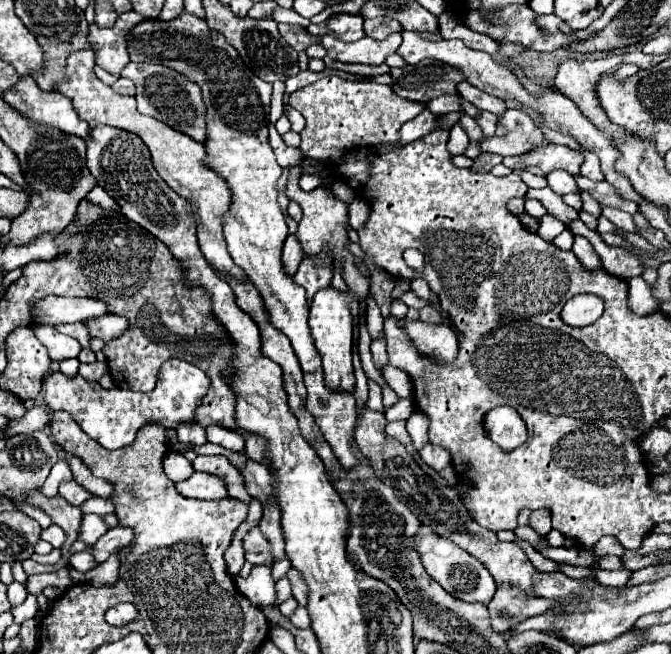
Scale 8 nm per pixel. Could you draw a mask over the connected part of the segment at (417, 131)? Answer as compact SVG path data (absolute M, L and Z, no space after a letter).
M424 109L413 120L404 123L400 129L400 140L397 145L407 145L428 133L432 133L434 129L438 129L438 119L440 117L433 115L428 109Z

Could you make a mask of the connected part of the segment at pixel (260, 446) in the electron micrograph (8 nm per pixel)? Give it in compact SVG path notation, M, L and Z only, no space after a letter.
M238 429L238 433L242 433L244 439L246 439L246 451L248 451L248 457L254 459L254 461L258 459L258 463L264 463L264 465L266 465L266 459L264 459L266 443L264 443L264 439L262 439L262 437L256 437L256 435L248 435L248 433L244 433L244 431L240 431L240 429Z

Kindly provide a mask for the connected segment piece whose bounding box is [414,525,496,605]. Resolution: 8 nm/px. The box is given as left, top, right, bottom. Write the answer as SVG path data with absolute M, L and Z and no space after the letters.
M422 525L418 529L414 549L420 555L420 561L422 561L424 569L426 569L426 573L434 581L438 581L450 595L454 595L460 601L468 601L468 603L484 603L484 605L490 603L490 597L492 597L492 593L496 589L496 583L490 577L490 573L484 569L484 565L478 559L466 555L464 549L460 549L458 545L454 545L454 543L442 539L442 537L438 537L426 525Z

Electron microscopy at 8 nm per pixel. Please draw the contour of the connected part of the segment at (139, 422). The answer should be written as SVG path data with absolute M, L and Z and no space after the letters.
M168 359L162 363L158 373L158 383L150 393L136 393L128 389L102 389L96 381L86 381L80 375L68 377L64 373L50 371L44 377L44 401L52 411L66 411L80 425L80 429L104 449L120 449L134 441L136 431L146 423L156 423L162 427L176 427L180 423L194 421L194 411L198 401L202 401L208 391L210 381L196 365L182 359Z

